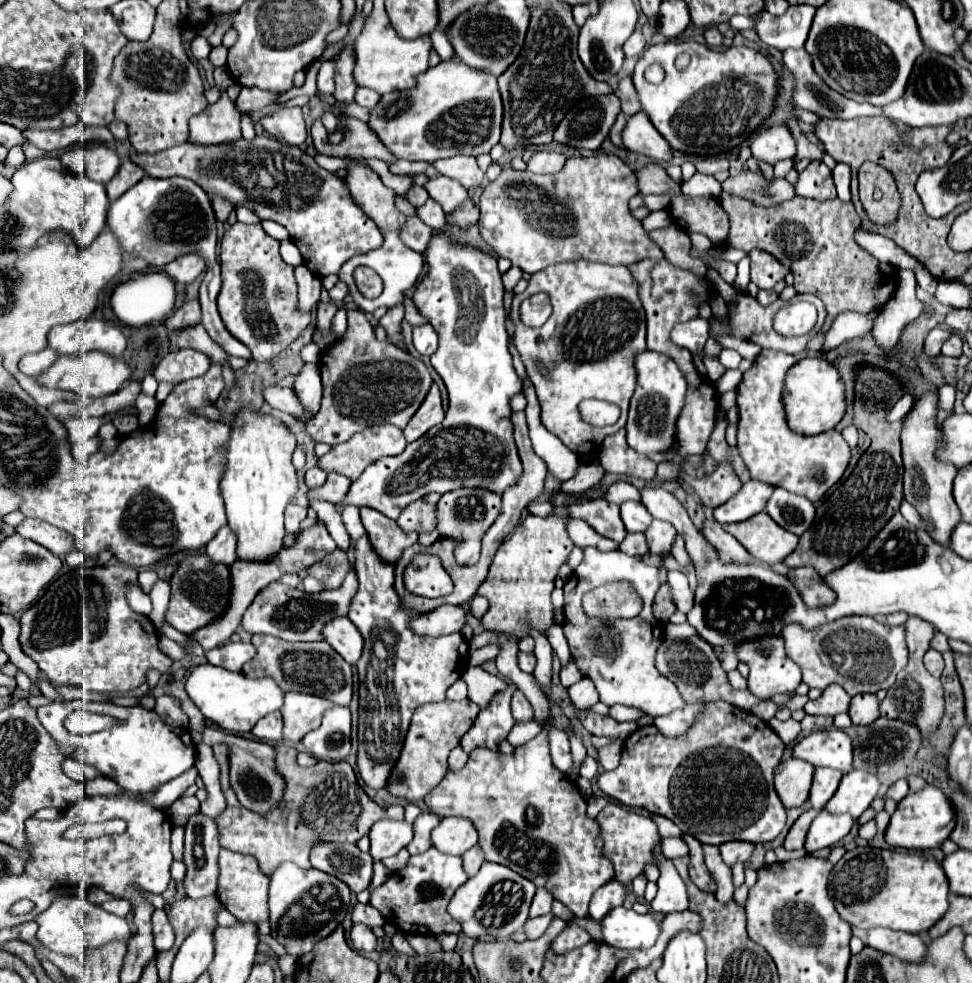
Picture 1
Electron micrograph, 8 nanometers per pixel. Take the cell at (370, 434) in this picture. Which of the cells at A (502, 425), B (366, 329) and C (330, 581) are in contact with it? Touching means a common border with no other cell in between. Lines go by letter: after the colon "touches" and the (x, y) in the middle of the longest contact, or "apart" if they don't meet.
A: touches (380, 458)
B: touches (364, 429)
C: apart

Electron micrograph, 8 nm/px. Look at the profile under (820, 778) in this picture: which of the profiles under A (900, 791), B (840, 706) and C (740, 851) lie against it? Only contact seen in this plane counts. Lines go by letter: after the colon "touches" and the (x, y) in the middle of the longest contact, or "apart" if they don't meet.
A: apart
B: apart
C: apart

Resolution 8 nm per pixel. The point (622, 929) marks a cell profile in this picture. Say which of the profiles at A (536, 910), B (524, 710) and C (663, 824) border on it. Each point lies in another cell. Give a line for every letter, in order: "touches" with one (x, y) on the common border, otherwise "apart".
A: apart
B: apart
C: apart

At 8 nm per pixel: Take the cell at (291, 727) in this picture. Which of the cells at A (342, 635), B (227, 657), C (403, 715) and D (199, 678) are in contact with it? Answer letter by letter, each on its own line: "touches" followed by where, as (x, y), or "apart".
A: apart
B: apart
C: apart
D: touches (282, 700)

